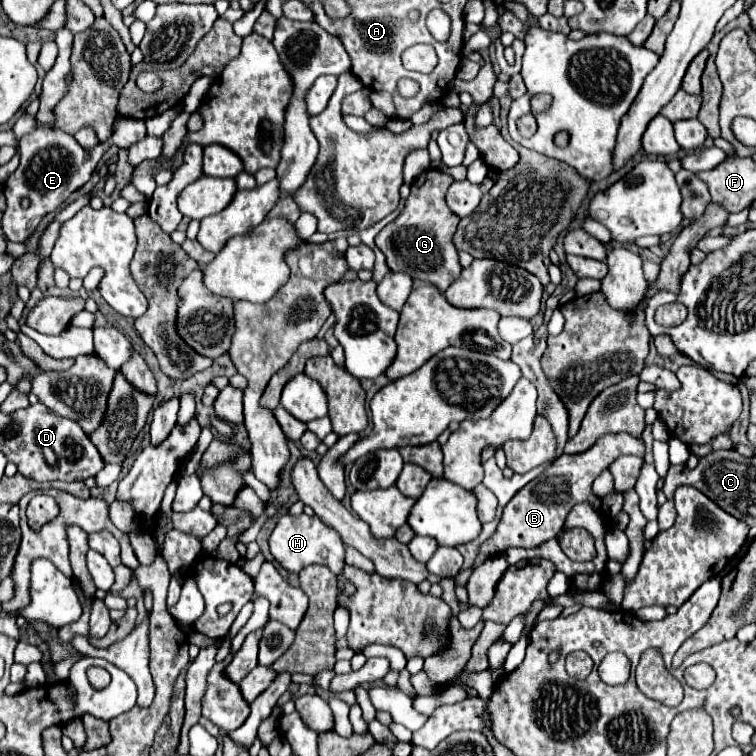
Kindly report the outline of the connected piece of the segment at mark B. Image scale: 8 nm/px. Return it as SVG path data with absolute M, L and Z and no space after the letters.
M630 433L602 435L594 443L594 447L590 447L588 451L578 453L578 455L562 453L550 467L546 467L546 471L542 475L538 475L534 481L530 481L526 487L522 487L510 499L510 503L504 507L496 533L486 543L482 543L476 565L480 565L488 557L500 555L508 547L536 547L548 539L558 539L560 545L564 547L564 553L572 561L592 561L594 537L590 537L590 533L586 533L584 529L566 529L564 527L566 515L570 513L570 509L576 503L586 501L592 495L590 493L592 481L604 469L608 469L618 457L622 457L622 455L644 457L644 453L646 453L646 445L644 445L642 437L634 437Z

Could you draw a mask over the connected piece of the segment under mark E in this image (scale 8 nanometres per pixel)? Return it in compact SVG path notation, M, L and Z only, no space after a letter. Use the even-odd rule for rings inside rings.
M60 29L56 31L56 43L58 43L58 55L54 66L43 80L42 84L42 103L40 109L36 113L36 119L40 123L40 127L30 133L24 135L20 139L20 167L8 177L6 185L4 185L4 195L6 195L6 211L4 211L4 219L2 219L2 227L4 233L10 241L18 241L22 243L40 223L40 219L46 213L52 213L58 205L62 205L72 191L76 191L78 187L82 187L92 171L96 169L102 153L110 147L110 145L118 145L118 147L132 147L134 143L142 141L146 137L146 123L144 121L134 121L134 119L126 119L122 123L114 123L114 135L112 139L108 139L106 143L100 143L96 149L86 151L82 149L76 139L64 131L60 131L54 125L54 115L52 109L54 105L62 99L62 95L66 93L66 75L70 73L70 56L72 51L72 33L68 29ZM28 197L30 199L30 207L24 209L20 207L20 199Z

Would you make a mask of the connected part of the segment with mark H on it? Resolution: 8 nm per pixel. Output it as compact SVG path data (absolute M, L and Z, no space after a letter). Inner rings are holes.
M306 513L294 517L294 515L282 515L268 539L270 543L270 551L274 555L274 559L288 571L302 571L304 567L308 565L314 565L314 563L320 563L320 565L326 565L332 573L340 573L342 567L344 567L344 543L342 539L338 537L338 533L334 533L334 529L330 529L320 517L312 515L308 517Z

